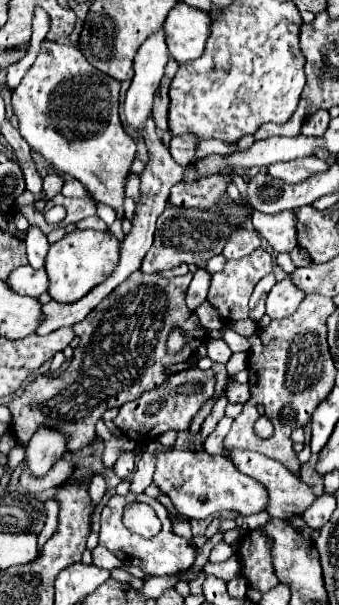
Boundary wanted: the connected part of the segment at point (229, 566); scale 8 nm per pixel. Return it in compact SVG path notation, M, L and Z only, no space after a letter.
M233 555L233 557L229 557L225 563L207 563L203 571L205 571L207 575L217 575L217 577L223 579L223 581L231 581L233 577L237 577L237 575L241 573L241 565L239 565L237 559L239 559L239 557Z

